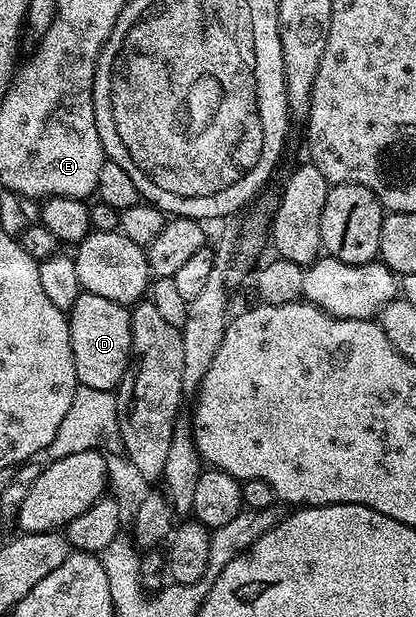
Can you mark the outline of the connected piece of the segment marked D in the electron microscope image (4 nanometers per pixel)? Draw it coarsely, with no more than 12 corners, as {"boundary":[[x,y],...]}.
{"boundary":[[82,291],[67,313],[78,384],[116,392],[130,308]]}

